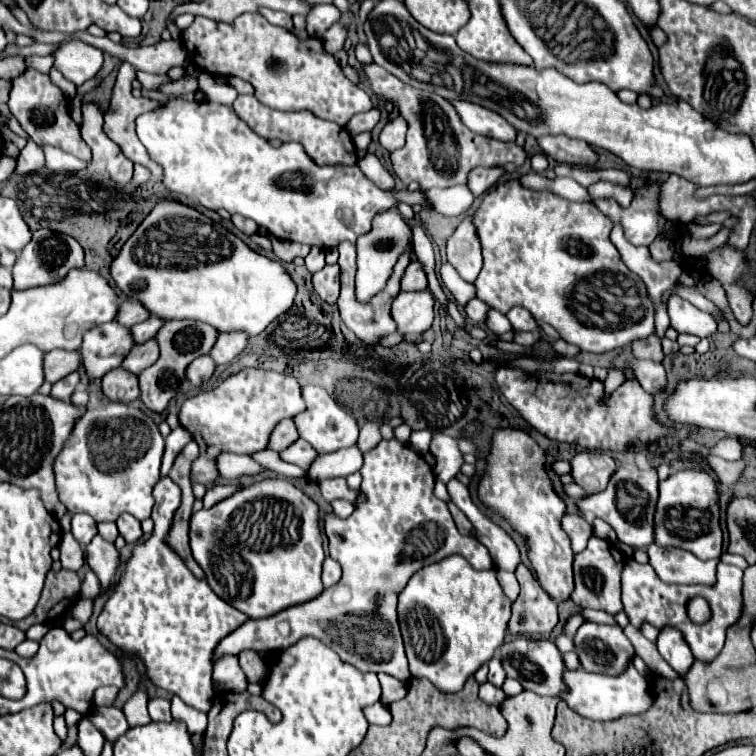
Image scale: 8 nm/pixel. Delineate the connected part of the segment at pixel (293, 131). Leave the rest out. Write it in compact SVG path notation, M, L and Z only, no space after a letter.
M238 95L238 99L234 101L234 111L236 115L248 123L248 127L264 137L264 139L282 139L282 141L296 141L304 147L304 151L308 151L308 157L312 157L312 161L316 161L316 165L356 165L358 155L352 143L350 133L332 123L332 121L324 121L314 117L312 113L284 113L284 111L274 111L268 109L264 105L260 105L252 95Z

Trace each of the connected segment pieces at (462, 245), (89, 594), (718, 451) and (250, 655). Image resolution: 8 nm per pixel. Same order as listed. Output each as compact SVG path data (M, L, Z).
M468 215L448 239L446 255L448 263L452 263L466 281L474 281L478 277L482 269L482 253L480 239L476 237L476 229L472 225L472 215Z
M89 571L86 573L79 594L80 599L93 598L98 595L100 591L100 582L96 575Z
M724 437L712 447L712 455L722 457L726 461L738 461L742 455L742 445L736 437Z
M244 651L244 653L240 653L238 661L240 661L240 667L244 669L244 673L246 673L250 683L264 685L264 677L268 673L268 667L264 667L264 661L258 657L256 651Z

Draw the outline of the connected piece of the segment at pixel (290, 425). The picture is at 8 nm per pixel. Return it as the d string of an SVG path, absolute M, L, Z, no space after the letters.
M284 419L276 425L276 429L272 431L272 437L270 437L270 443L268 443L268 449L274 449L274 451L282 451L286 449L288 445L292 445L300 435L296 433L296 425L292 419Z

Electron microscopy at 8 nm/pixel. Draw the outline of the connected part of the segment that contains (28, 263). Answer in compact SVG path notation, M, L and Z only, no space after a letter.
M38 229L32 233L32 241L22 249L16 265L12 267L14 289L32 289L40 285L54 285L54 281L62 281L68 271L84 267L84 251L80 243L68 235L56 235L48 229Z

